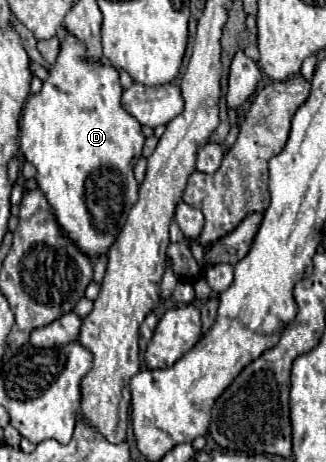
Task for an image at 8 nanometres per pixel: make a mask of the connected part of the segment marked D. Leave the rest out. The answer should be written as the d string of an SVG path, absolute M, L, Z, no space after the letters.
M67 34L41 92L29 96L23 108L19 142L23 156L37 170L37 186L45 194L59 228L77 244L77 248L81 248L81 252L85 252L85 256L93 260L109 250L127 220L129 208L137 202L139 184L133 176L133 168L141 158L145 136L141 134L141 124L121 108L123 88L119 86L119 72L109 64L83 60L83 52L83 42Z

